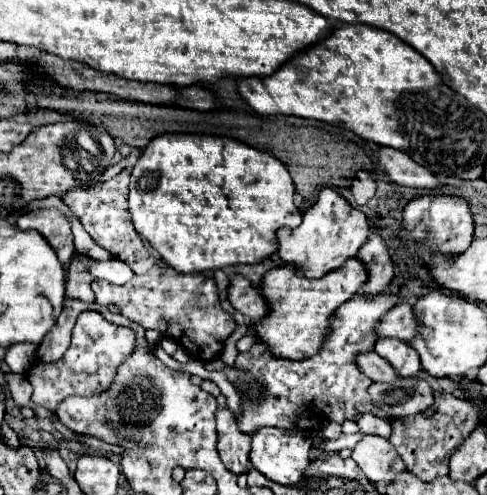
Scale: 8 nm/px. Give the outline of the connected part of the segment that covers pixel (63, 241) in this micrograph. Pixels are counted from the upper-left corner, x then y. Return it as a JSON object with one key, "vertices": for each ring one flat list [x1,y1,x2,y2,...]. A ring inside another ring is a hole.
{"vertices":[[54,208,32,210,32,212,22,214,18,218,16,226,20,230,40,232,50,242,50,246,56,250,56,254,60,256,64,268,68,266,68,262,74,254,74,238,70,232,70,224,62,212,58,212]]}

